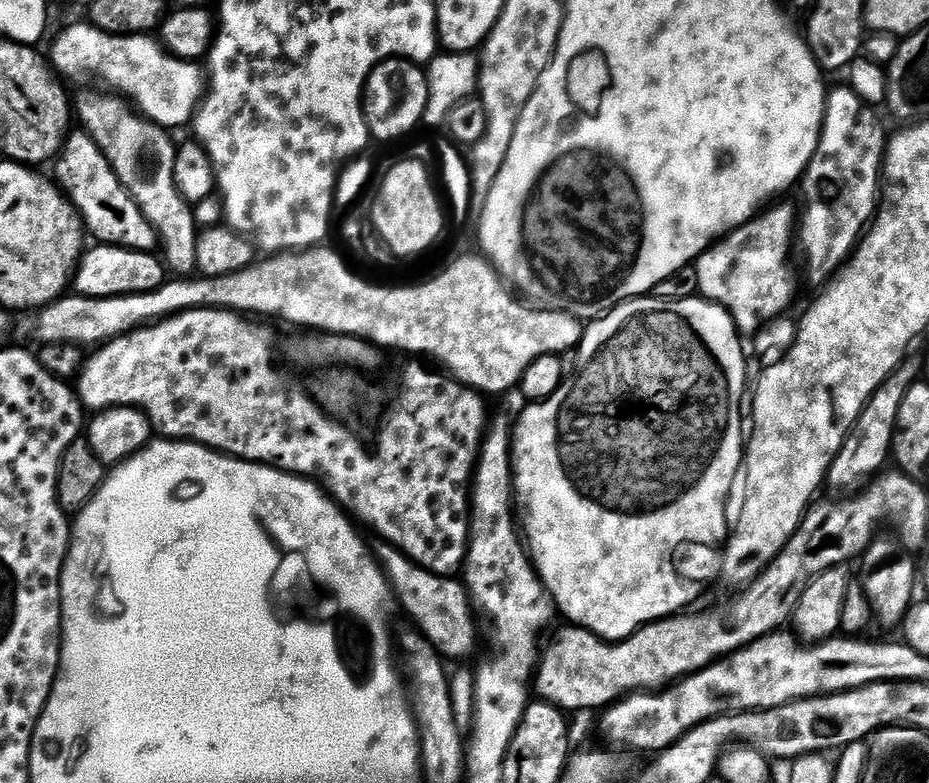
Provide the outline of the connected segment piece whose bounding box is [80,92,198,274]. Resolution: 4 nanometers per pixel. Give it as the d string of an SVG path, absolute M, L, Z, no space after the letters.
M88 92L81 98L80 116L84 119L83 127L110 162L114 174L118 174L122 186L131 192L147 220L156 225L159 247L164 247L163 263L176 274L195 273L198 227L192 217L193 209L180 196L174 182L177 141L172 141L163 127L147 118L128 125L124 120L130 119L132 114L127 106L96 92Z

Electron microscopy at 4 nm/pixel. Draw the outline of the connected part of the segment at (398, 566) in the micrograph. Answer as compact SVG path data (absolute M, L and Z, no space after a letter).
M380 542L377 545L377 548L374 548L376 562L390 588L396 591L401 606L408 611L409 618L420 627L419 635L445 657L466 655L472 644L474 612L463 583L452 576L439 576L437 572L418 566L392 544Z

